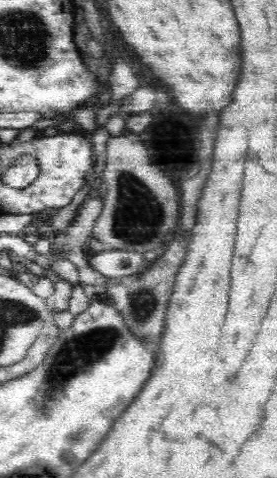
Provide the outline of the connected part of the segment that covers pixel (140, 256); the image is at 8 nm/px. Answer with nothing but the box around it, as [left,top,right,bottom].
[90,248,146,279]

